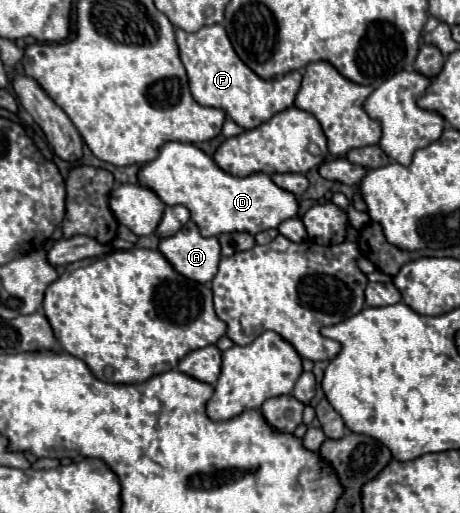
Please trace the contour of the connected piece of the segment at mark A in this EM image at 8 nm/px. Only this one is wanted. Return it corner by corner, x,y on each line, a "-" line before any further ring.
188,221
176,235
160,239
160,253
196,283
210,283
220,263
220,243
216,237
202,237
196,223

